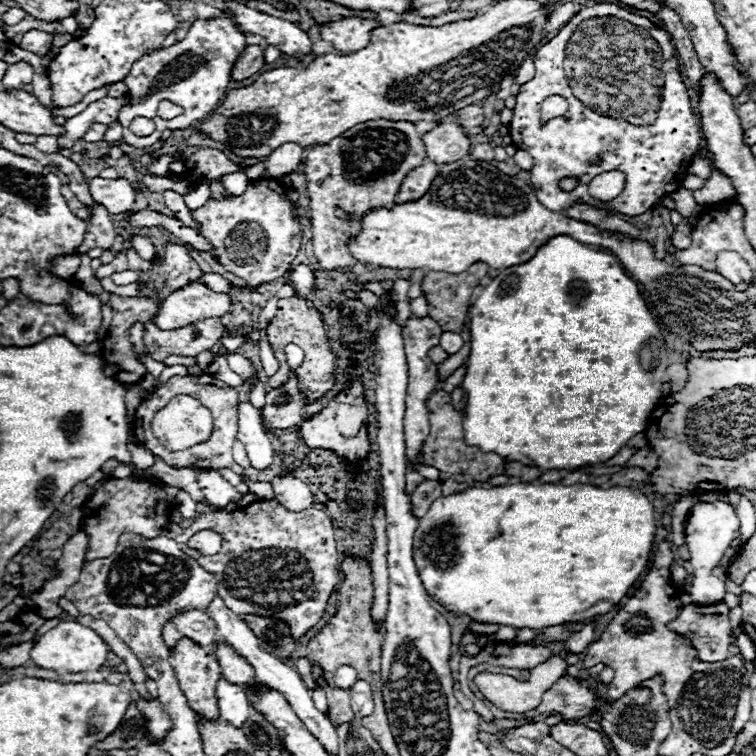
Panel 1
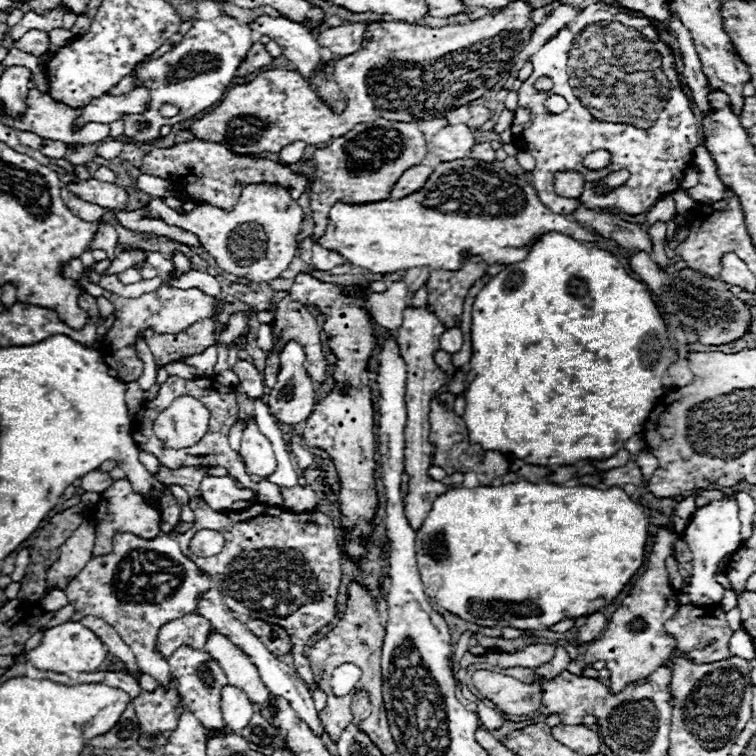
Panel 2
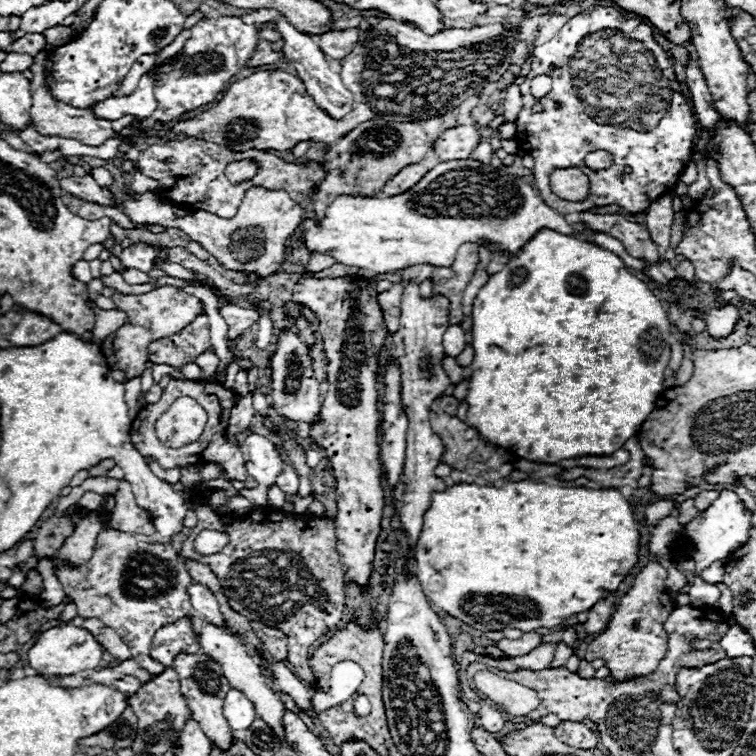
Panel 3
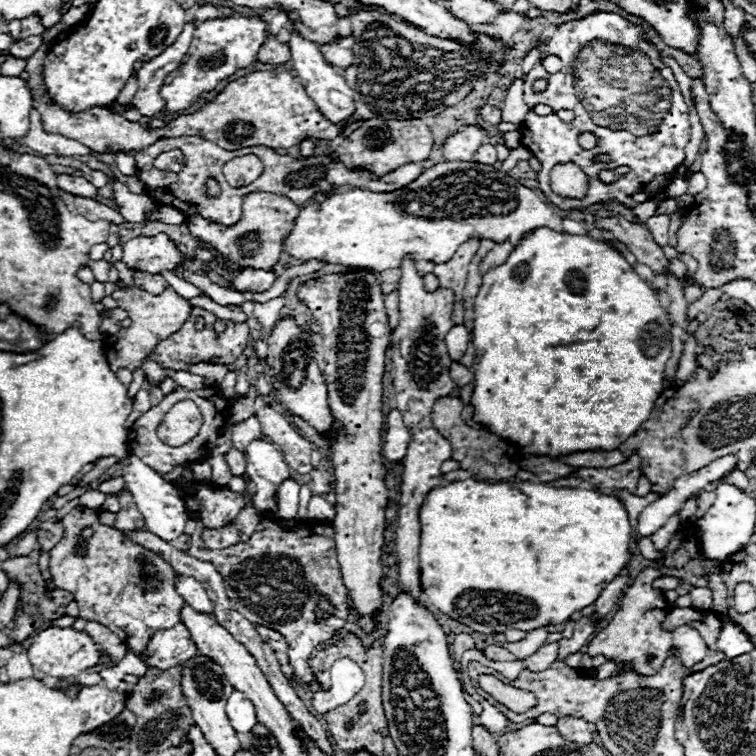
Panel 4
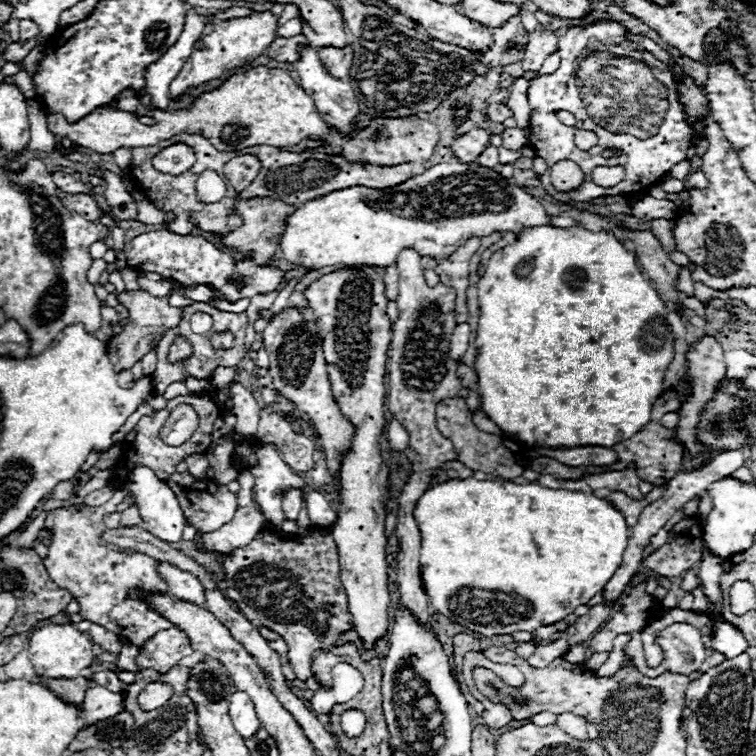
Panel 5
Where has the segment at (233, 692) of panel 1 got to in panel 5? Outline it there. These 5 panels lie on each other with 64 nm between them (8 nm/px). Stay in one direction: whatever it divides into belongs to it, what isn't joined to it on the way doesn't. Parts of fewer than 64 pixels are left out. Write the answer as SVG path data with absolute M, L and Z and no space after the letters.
M234 692L230 696L228 714L230 714L232 724L238 730L238 734L242 734L242 738L254 736L256 730L260 728L260 722L258 722L256 710L254 710L254 704L248 698L248 694L244 694L244 692Z

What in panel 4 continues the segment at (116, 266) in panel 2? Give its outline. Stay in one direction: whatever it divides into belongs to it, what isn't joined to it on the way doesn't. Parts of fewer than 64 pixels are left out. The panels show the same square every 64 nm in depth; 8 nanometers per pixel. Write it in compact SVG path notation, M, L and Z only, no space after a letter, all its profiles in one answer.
M158 234L154 238L138 236L124 244L122 262L132 270L158 274L162 270L172 270L180 260L182 256L178 248L166 234Z

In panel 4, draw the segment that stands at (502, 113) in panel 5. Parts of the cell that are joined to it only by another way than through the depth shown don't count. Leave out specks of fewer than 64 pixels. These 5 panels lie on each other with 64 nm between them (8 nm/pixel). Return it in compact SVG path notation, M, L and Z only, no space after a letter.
M482 106L482 108L478 110L478 114L480 114L480 118L482 118L484 122L488 122L488 124L498 124L502 110L496 108L496 106Z

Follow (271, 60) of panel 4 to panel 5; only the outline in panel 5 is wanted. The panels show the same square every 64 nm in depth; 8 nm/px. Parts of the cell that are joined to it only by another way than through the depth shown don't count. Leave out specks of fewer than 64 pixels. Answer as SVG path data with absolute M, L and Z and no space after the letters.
M298 34L294 38L276 38L272 42L270 50L266 50L266 56L270 56L276 62L296 62L298 60L298 52L296 52L298 44L308 44L302 34Z

